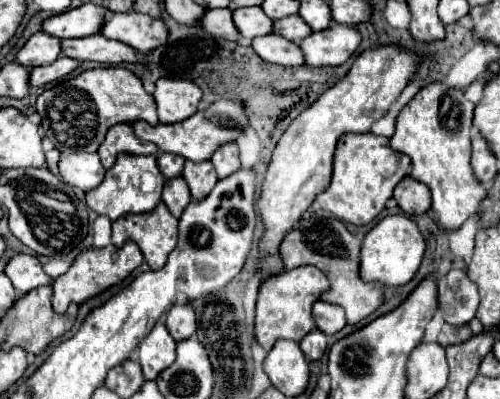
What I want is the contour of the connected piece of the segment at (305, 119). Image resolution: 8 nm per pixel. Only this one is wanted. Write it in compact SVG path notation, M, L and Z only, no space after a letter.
M373 47L357 57L351 71L335 87L327 89L311 107L293 119L289 129L279 139L257 197L257 211L263 223L263 247L259 247L257 271L263 279L283 271L279 247L315 197L323 193L331 181L333 155L337 141L347 133L367 133L371 123L381 119L397 101L407 81L415 73L419 57L397 47Z

